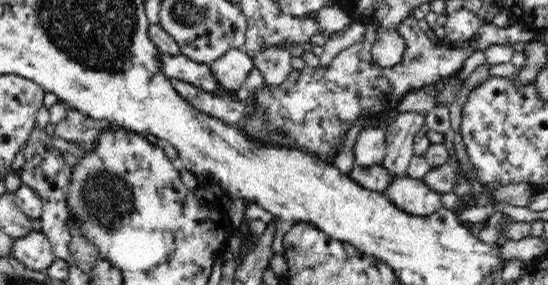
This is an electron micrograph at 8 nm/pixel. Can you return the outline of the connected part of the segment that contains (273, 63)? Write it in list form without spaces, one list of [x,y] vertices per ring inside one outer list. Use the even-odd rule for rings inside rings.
[[[273,48],[261,52],[253,61],[263,77],[264,86],[279,88],[292,72],[289,49]]]

